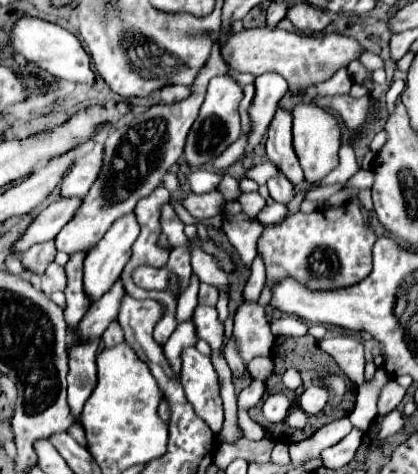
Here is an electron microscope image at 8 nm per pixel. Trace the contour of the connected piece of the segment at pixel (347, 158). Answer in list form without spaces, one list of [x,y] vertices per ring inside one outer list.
[[[343,143],[343,147],[340,147],[339,150],[339,165],[333,173],[329,173],[323,181],[315,183],[315,185],[309,185],[307,181],[301,181],[299,185],[295,185],[295,191],[299,189],[313,189],[317,185],[323,185],[323,183],[341,183],[341,181],[347,181],[349,177],[352,177],[359,171],[360,167],[358,166],[356,156],[354,153],[354,148],[349,145],[349,143]]]

